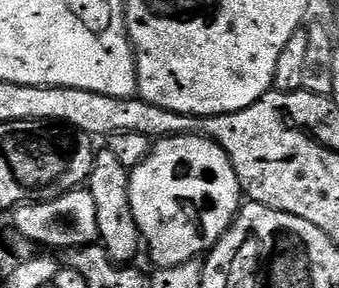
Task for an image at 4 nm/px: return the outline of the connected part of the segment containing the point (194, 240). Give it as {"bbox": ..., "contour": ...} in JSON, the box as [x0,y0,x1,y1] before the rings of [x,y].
{"bbox":[129,135,243,268],"contour":[[[173,135],[152,144],[148,157],[129,176],[129,204],[137,232],[143,240],[144,250],[149,250],[158,268],[179,267],[188,264],[196,255],[204,256],[213,244],[220,241],[229,230],[238,211],[243,206],[243,192],[235,177],[235,169],[213,139],[203,135]]]}

